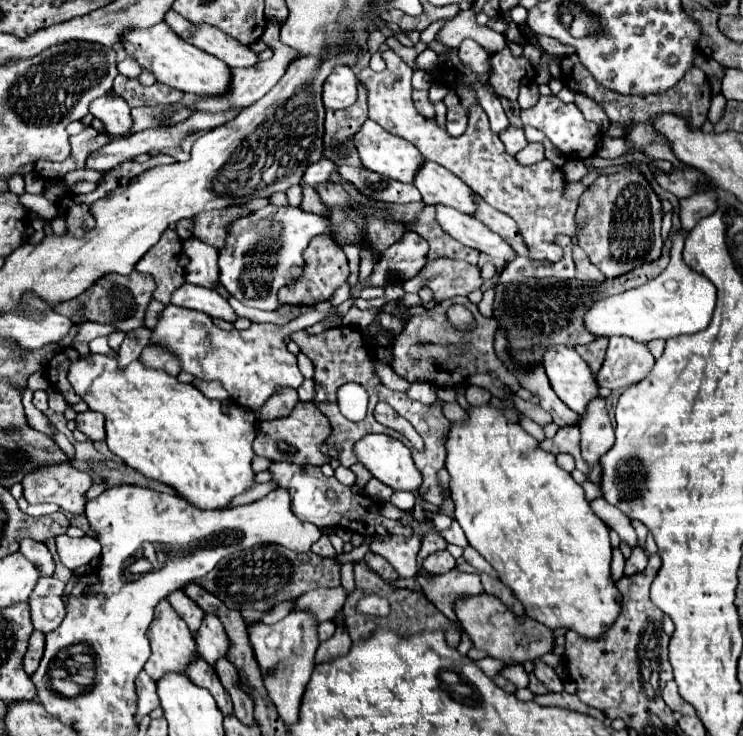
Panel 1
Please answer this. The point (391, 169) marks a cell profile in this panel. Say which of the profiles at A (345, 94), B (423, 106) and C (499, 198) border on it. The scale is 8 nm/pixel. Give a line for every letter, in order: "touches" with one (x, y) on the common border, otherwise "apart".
A: apart
B: apart
C: touches (399, 136)

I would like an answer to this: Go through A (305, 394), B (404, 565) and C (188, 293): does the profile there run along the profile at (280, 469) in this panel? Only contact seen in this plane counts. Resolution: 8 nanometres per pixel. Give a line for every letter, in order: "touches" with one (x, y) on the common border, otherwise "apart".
A: apart
B: touches (393, 534)
C: apart

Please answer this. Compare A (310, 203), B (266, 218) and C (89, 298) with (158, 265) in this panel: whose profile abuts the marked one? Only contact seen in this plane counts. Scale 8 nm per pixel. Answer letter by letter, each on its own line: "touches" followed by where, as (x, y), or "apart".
A: apart
B: apart
C: touches (153, 280)

